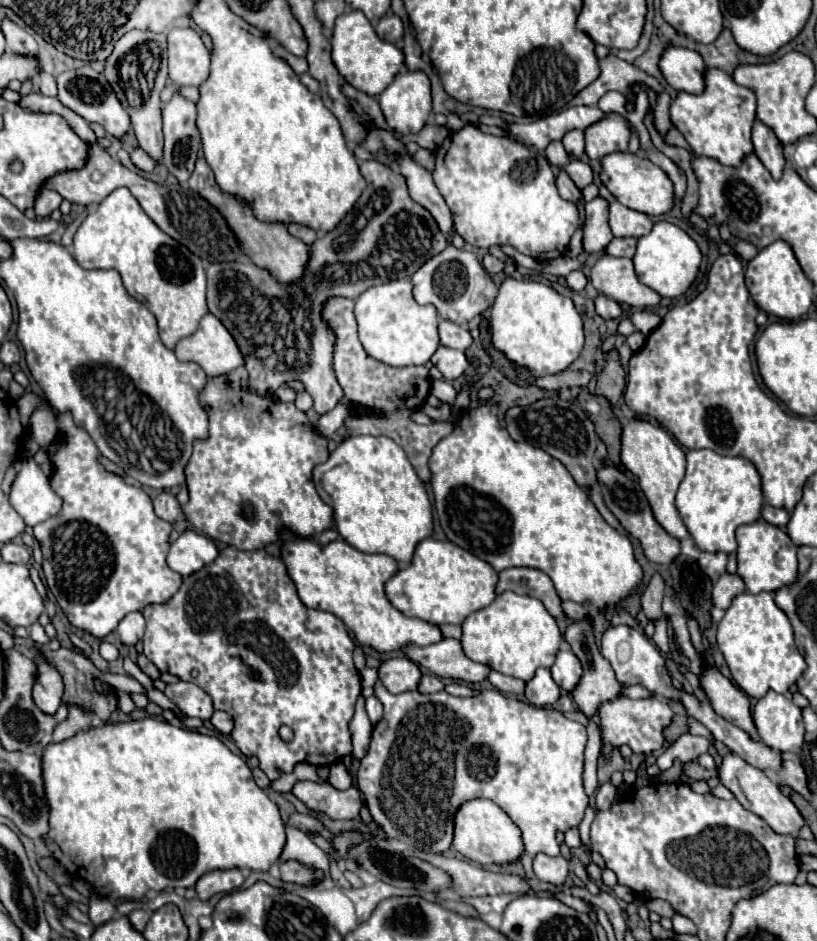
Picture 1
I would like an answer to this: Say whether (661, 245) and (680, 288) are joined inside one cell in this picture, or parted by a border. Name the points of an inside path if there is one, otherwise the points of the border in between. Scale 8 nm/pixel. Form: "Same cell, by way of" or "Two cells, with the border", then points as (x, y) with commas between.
Same cell, by way of (669, 268)

